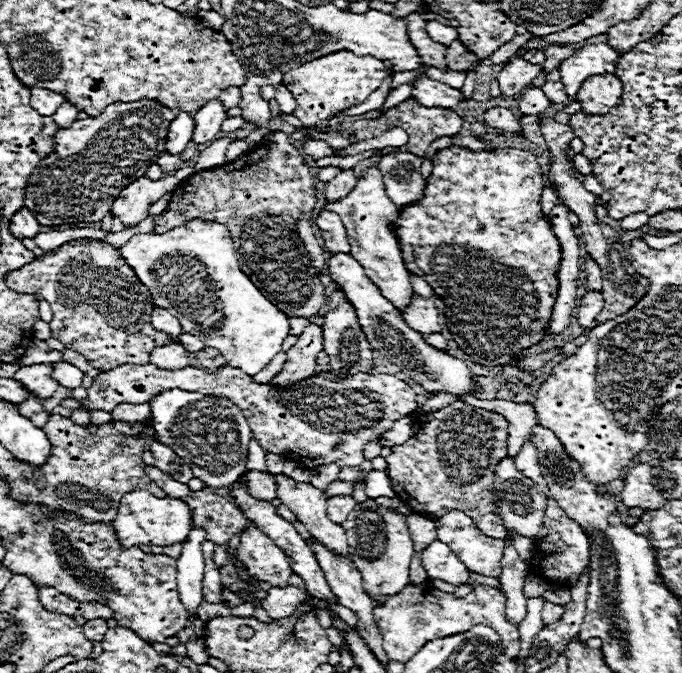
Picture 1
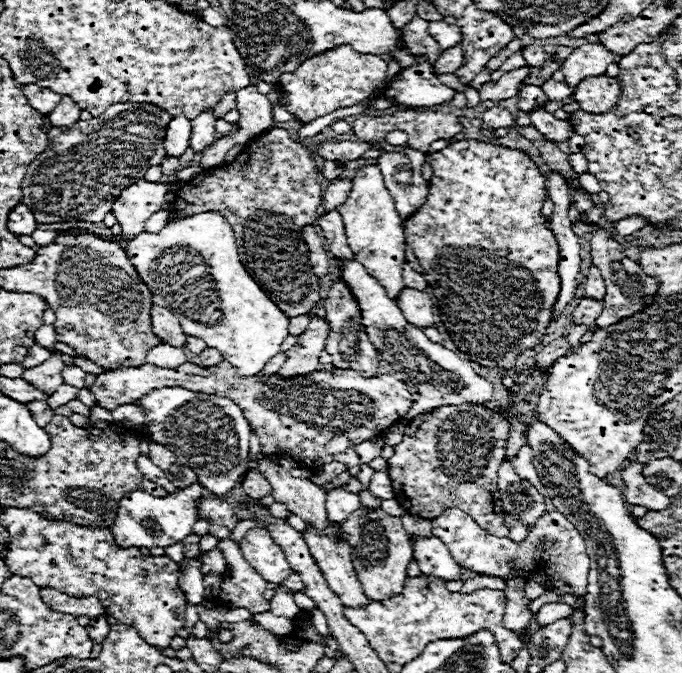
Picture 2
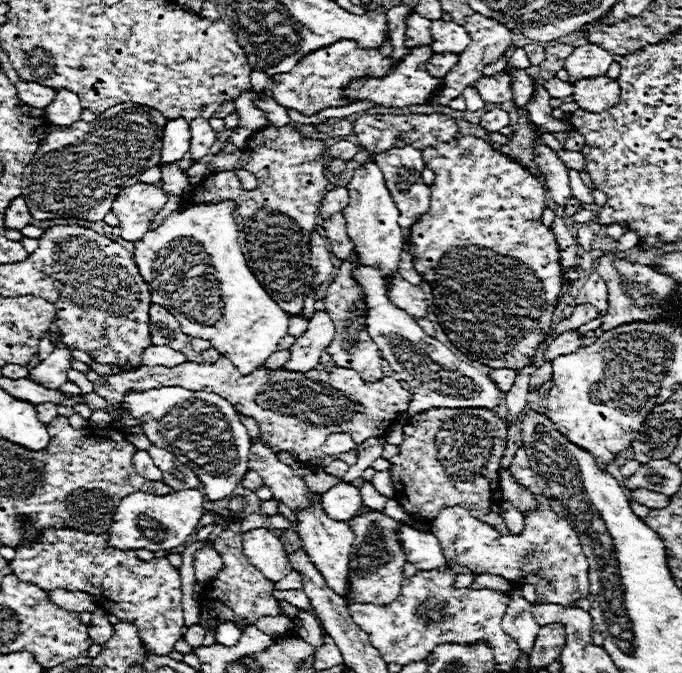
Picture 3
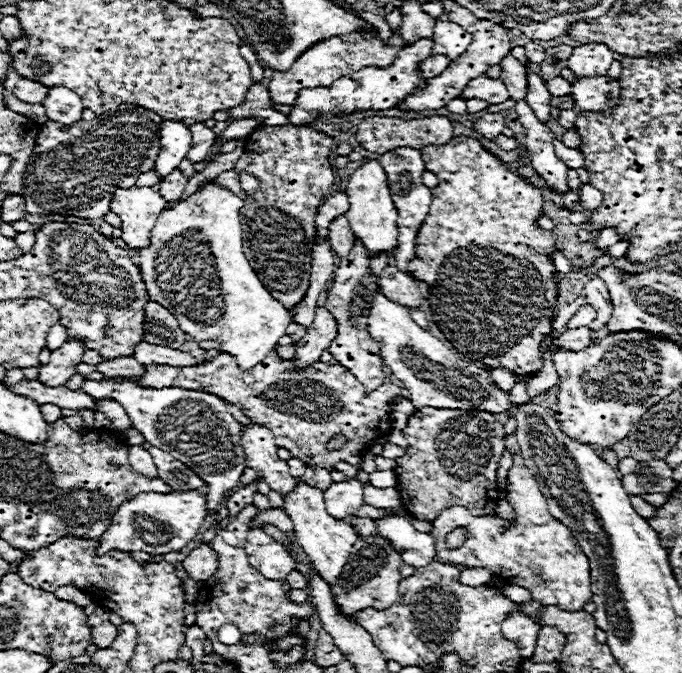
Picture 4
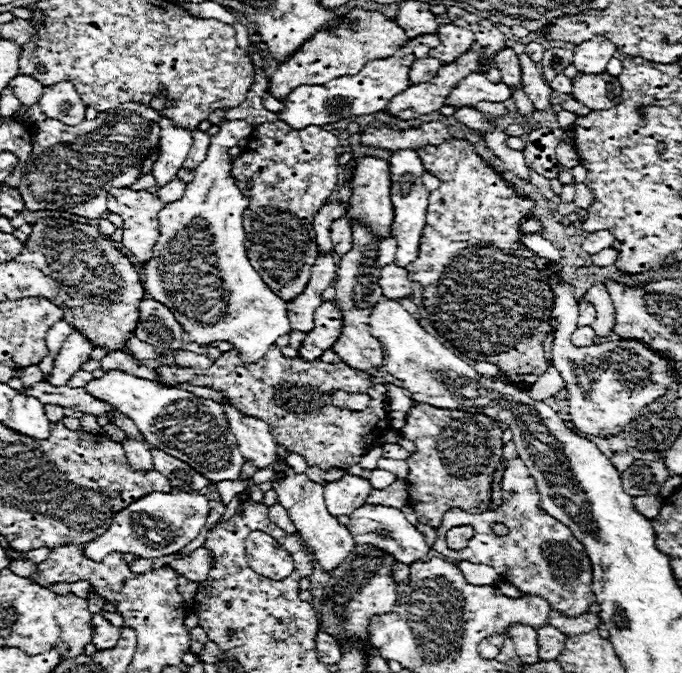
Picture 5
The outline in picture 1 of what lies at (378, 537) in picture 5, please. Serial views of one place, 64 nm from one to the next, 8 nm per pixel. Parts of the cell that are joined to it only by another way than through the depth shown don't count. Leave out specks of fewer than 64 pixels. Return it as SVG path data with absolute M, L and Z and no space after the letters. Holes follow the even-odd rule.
M440 540L428 544L428 548L422 552L422 566L426 568L426 574L430 578L438 578L454 586L462 586L468 582L468 568L454 556L448 544Z

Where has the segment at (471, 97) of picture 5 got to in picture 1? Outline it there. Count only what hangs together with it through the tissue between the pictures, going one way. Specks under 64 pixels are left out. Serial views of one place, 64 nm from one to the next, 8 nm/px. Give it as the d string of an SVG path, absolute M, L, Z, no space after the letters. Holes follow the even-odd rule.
M510 58L510 64L500 72L500 92L502 96L514 96L522 92L538 74L542 66L530 64L522 58Z

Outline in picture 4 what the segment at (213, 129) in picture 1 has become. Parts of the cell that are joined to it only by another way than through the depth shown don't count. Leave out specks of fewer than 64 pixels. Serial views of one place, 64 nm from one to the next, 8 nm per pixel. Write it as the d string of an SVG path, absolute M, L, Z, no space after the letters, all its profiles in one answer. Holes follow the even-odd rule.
M202 122L192 124L190 128L192 128L192 148L190 148L186 158L192 164L196 164L196 162L202 162L210 154L210 148L212 148L212 144L216 140L216 134L210 128L206 128Z

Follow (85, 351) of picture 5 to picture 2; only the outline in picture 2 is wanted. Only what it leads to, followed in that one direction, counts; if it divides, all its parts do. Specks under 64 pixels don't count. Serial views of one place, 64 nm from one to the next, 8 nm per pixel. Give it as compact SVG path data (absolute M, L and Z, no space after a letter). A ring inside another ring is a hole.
M62 352L50 356L46 362L42 362L36 368L28 368L24 370L24 380L28 380L30 384L36 384L36 388L40 388L42 392L56 392L56 388L60 384L64 384L62 380L62 368L66 364L62 362Z

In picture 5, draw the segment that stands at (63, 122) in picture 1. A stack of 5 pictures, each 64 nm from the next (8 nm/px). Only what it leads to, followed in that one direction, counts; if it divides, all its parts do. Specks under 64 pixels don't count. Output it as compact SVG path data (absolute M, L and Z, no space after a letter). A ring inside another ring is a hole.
M58 82L54 86L44 86L38 106L46 114L46 118L56 118L68 126L80 124L86 112L86 104L82 102L72 82Z

